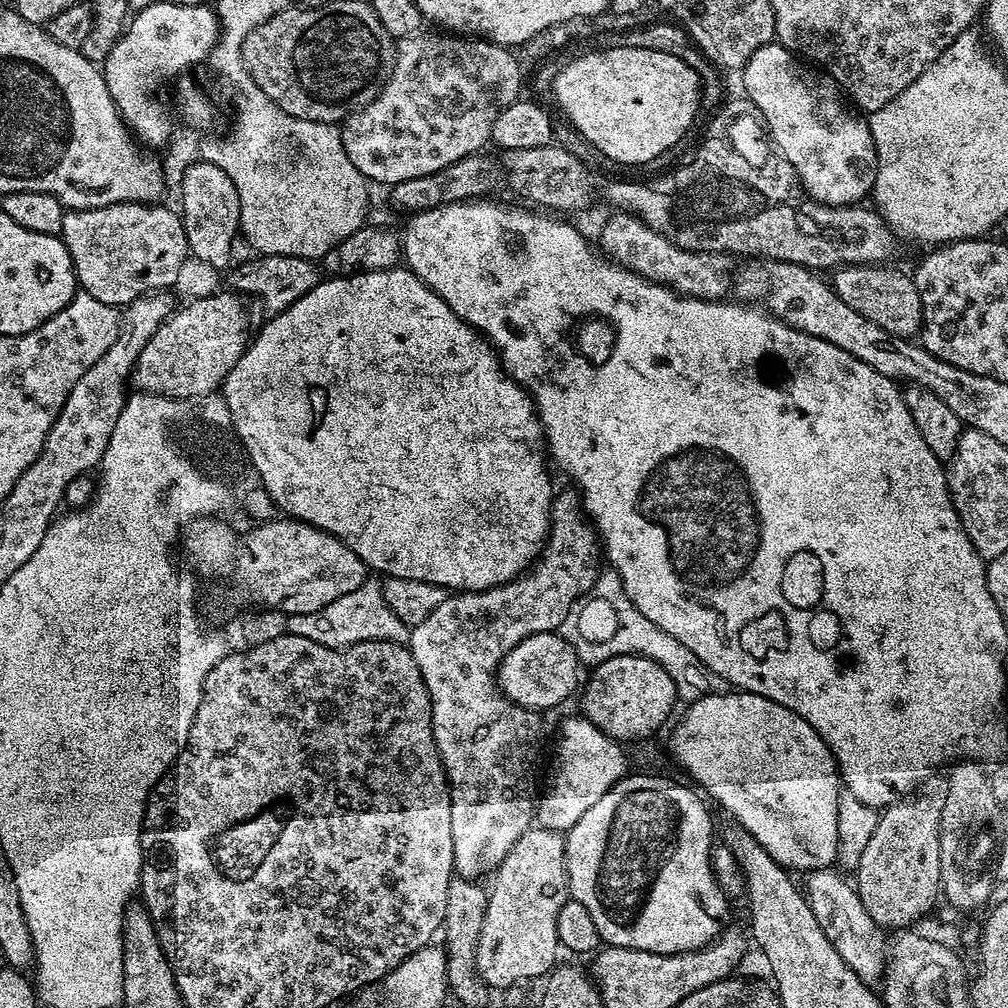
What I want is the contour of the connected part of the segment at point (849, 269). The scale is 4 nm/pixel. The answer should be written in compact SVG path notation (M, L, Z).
M850 264L839 267L831 273L830 285L838 298L856 310L862 318L882 326L891 336L912 338L920 331L922 322L922 302L916 289L915 279L896 268L886 268L877 264Z

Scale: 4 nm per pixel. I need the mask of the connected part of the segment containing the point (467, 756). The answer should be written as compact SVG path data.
M557 491L555 493L552 501L552 523L548 542L536 563L523 576L518 576L510 583L502 584L498 588L489 588L487 592L466 592L449 595L448 599L442 602L442 606L438 606L438 610L434 610L434 614L430 614L430 618L426 618L426 622L422 622L418 627L411 629L410 632L410 651L418 670L422 674L422 682L426 686L428 697L432 703L432 733L436 739L436 748L440 751L440 760L444 764L444 773L448 775L448 793L452 799L450 826L454 838L454 872L462 880L479 881L484 878L480 876L486 875L487 872L488 875L495 873L500 863L506 858L506 854L510 854L510 850L514 850L518 840L534 824L538 800L538 792L536 796L536 767L540 764L540 719L542 719L542 716L541 713L533 712L527 708L519 708L517 704L506 699L504 693L498 687L498 669L504 660L504 656L510 654L510 650L514 650L514 646L518 646L526 638L543 632L556 632L559 629L559 624L567 616L569 619L573 615L574 605L577 601L587 597L597 587L598 581L601 579L602 548L598 543L598 533L595 527L582 515L581 499L575 491L572 492Z

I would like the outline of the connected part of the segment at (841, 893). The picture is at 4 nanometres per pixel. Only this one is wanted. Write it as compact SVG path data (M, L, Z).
M821 870L807 873L808 888L806 887L806 899L808 906L818 926L822 926L822 934L830 938L830 946L838 950L842 962L850 966L860 975L861 980L872 982L872 979L879 977L885 969L885 953L875 948L881 931L866 914L866 906L862 906L862 898L856 893L855 887L848 884L839 876L841 873L836 870Z

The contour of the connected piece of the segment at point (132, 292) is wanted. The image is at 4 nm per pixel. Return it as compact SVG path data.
M111 204L101 208L65 211L60 236L72 259L76 283L98 302L123 306L140 296L147 296L173 287L185 259L190 256L184 222L168 208L151 204Z

